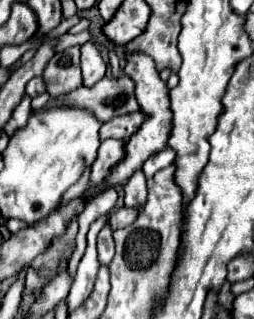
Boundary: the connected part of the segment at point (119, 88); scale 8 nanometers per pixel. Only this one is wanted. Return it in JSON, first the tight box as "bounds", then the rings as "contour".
{"bounds":[47,75,139,123],"contour":[[[127,75],[121,79],[103,77],[93,87],[81,85],[69,95],[49,101],[47,107],[53,103],[69,103],[69,105],[81,105],[85,109],[91,109],[103,123],[113,117],[139,111],[139,103],[135,99],[135,83]]]}

